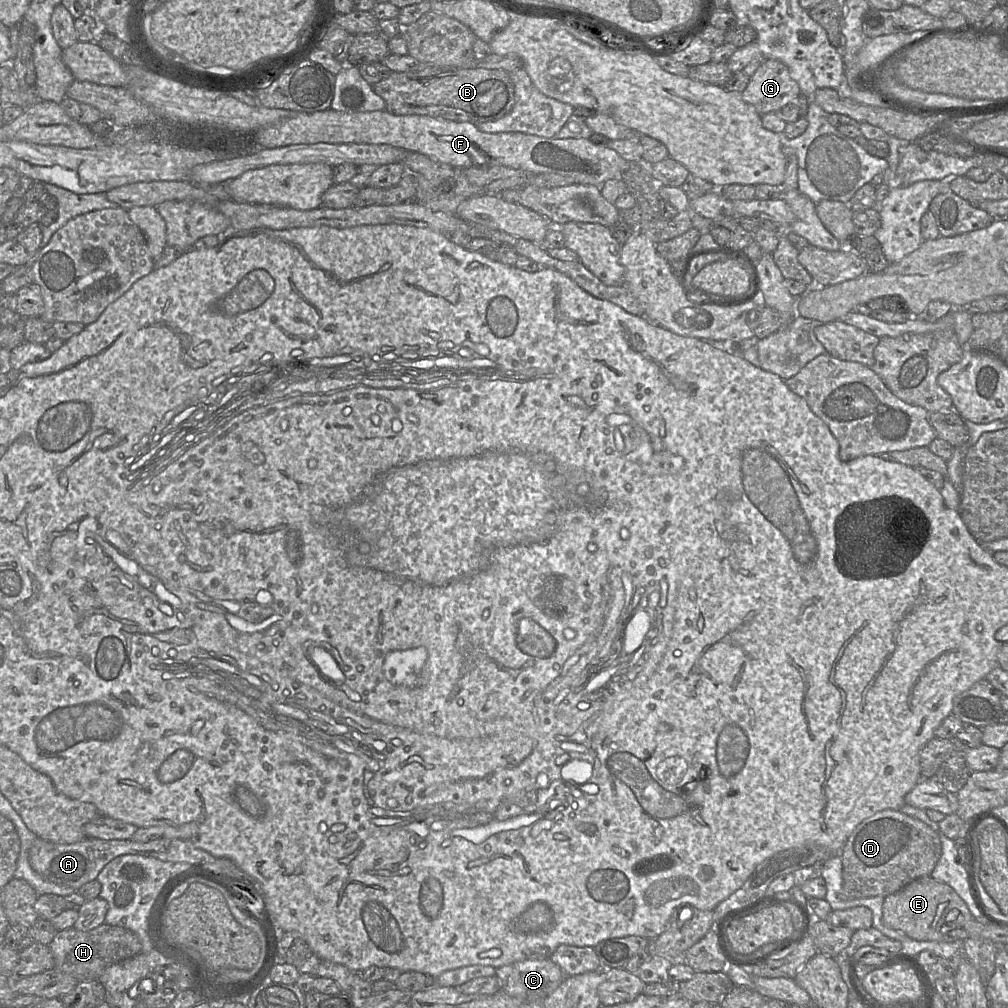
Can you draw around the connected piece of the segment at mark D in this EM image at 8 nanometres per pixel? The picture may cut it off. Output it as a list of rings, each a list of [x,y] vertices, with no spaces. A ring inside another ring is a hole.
[[[885,809],[860,822],[842,850],[843,894],[849,899],[886,897],[913,880],[930,876],[942,854],[939,836],[924,822]]]

